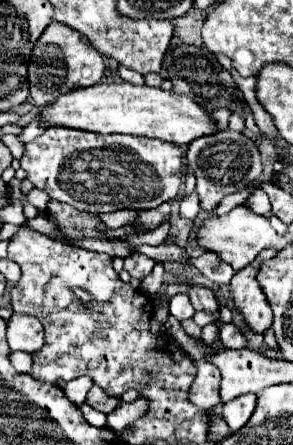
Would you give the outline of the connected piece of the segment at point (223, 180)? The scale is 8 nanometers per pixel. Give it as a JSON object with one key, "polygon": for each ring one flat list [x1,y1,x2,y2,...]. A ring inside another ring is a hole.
{"polygon":[[220,130,212,136,194,140,186,152,186,164,190,164,196,174,196,192,200,196,200,208,208,212,214,210,224,196,252,186,262,174,258,146,242,132,234,130]]}

